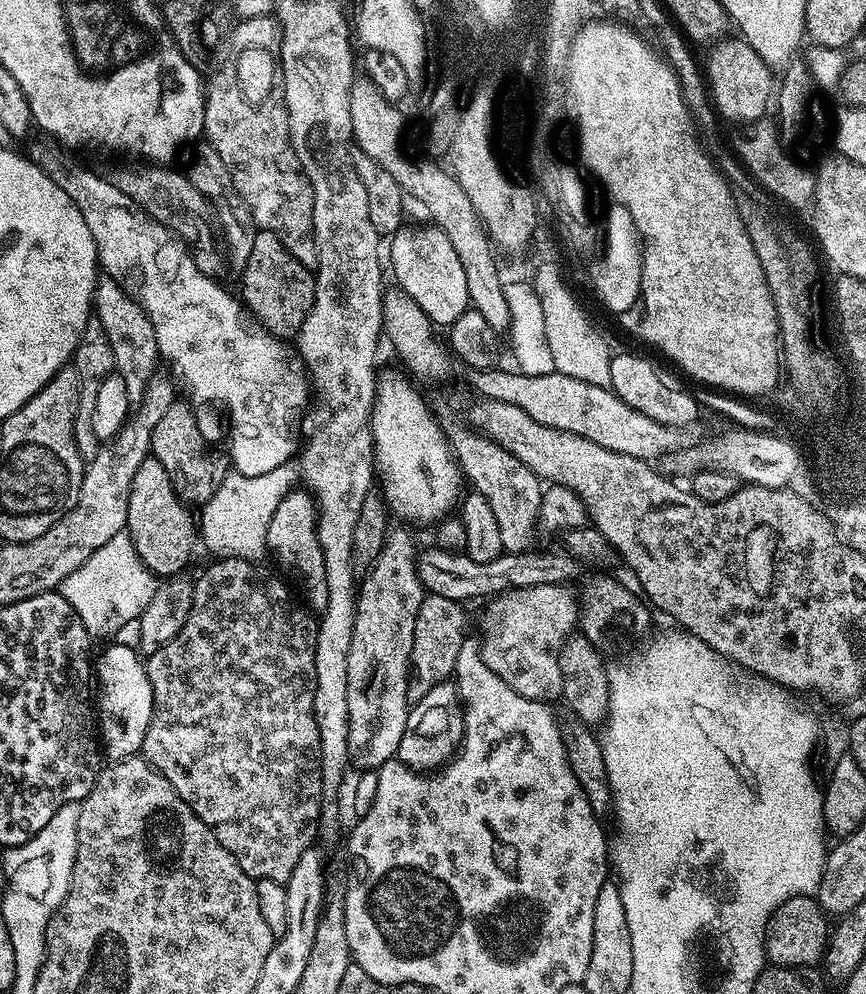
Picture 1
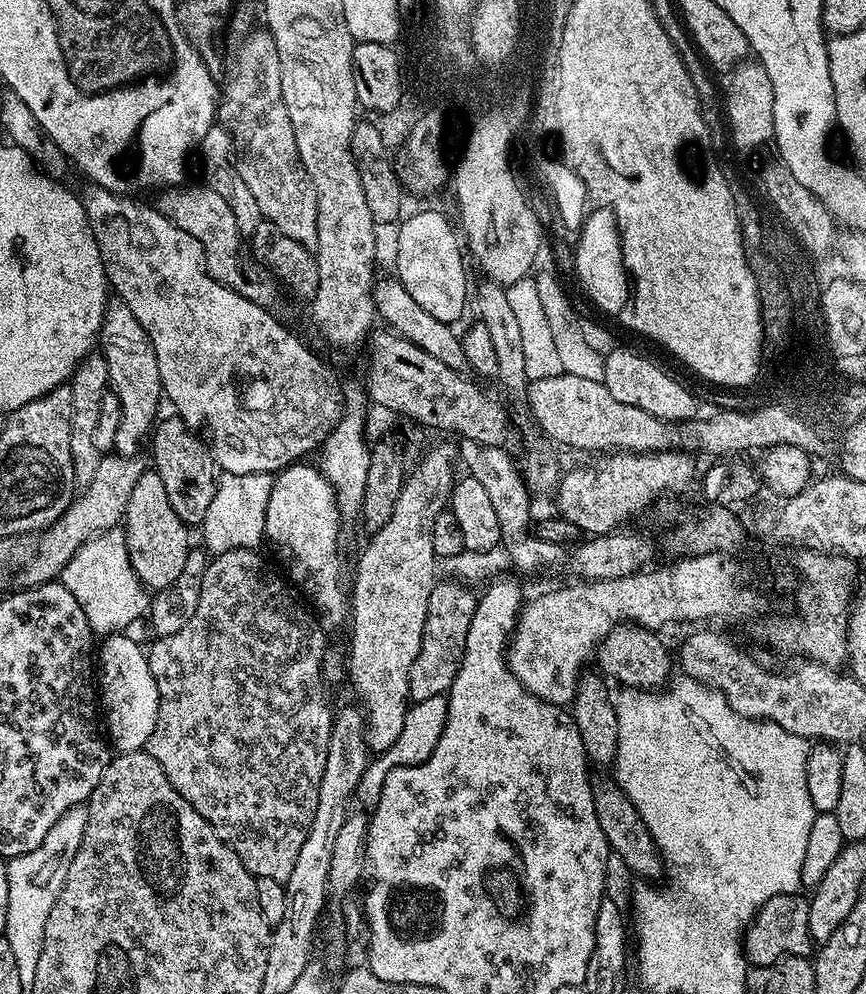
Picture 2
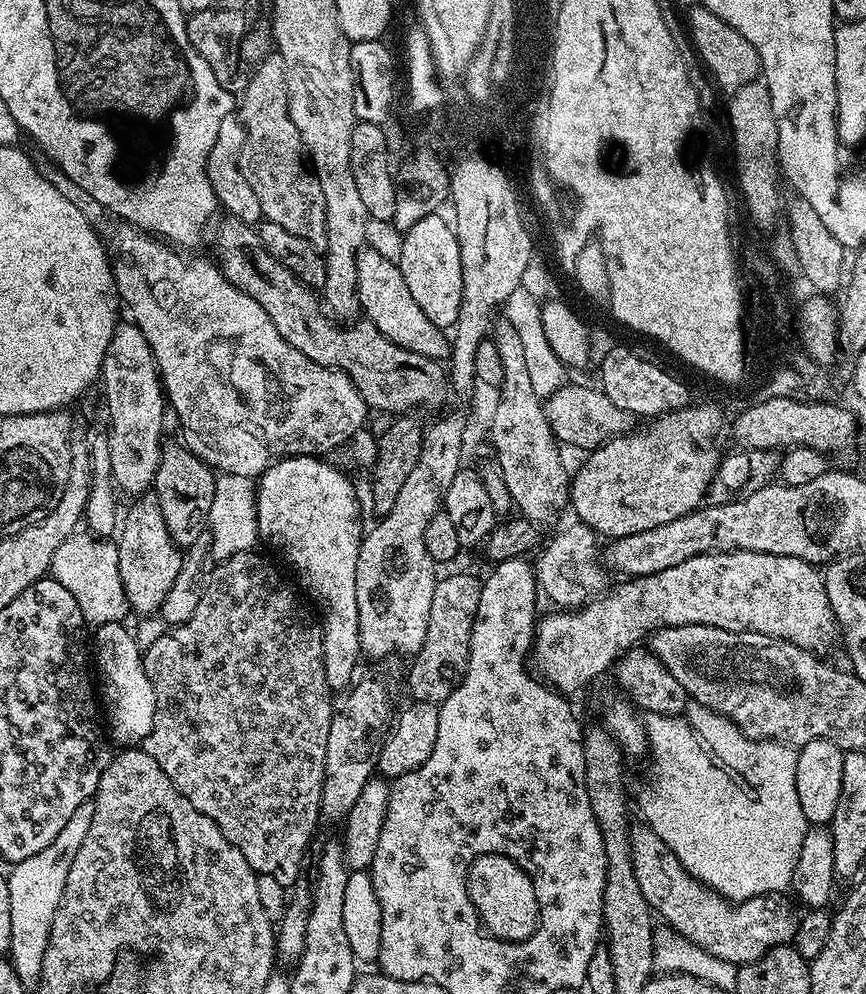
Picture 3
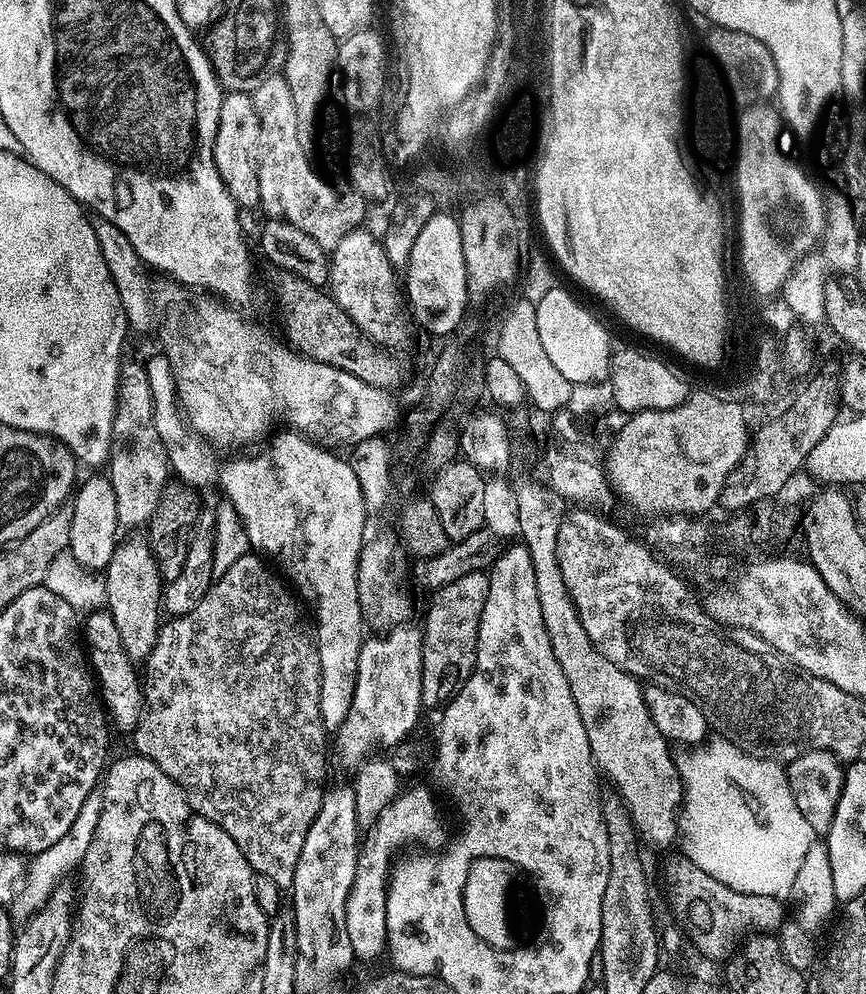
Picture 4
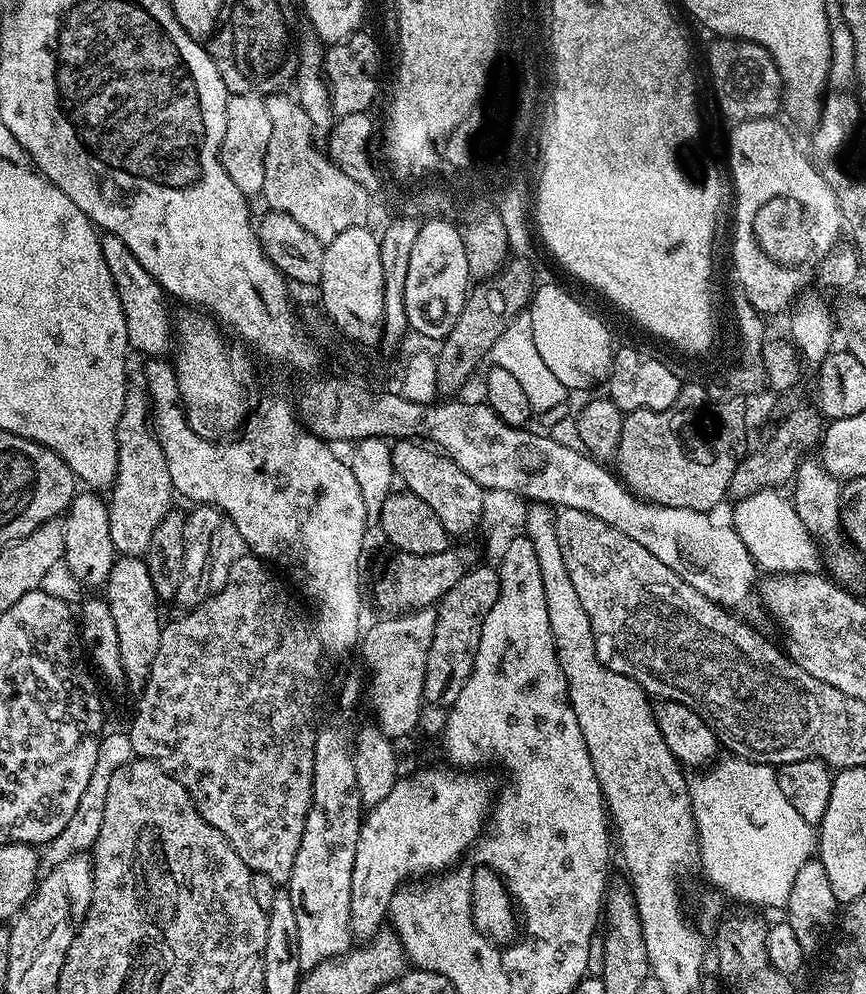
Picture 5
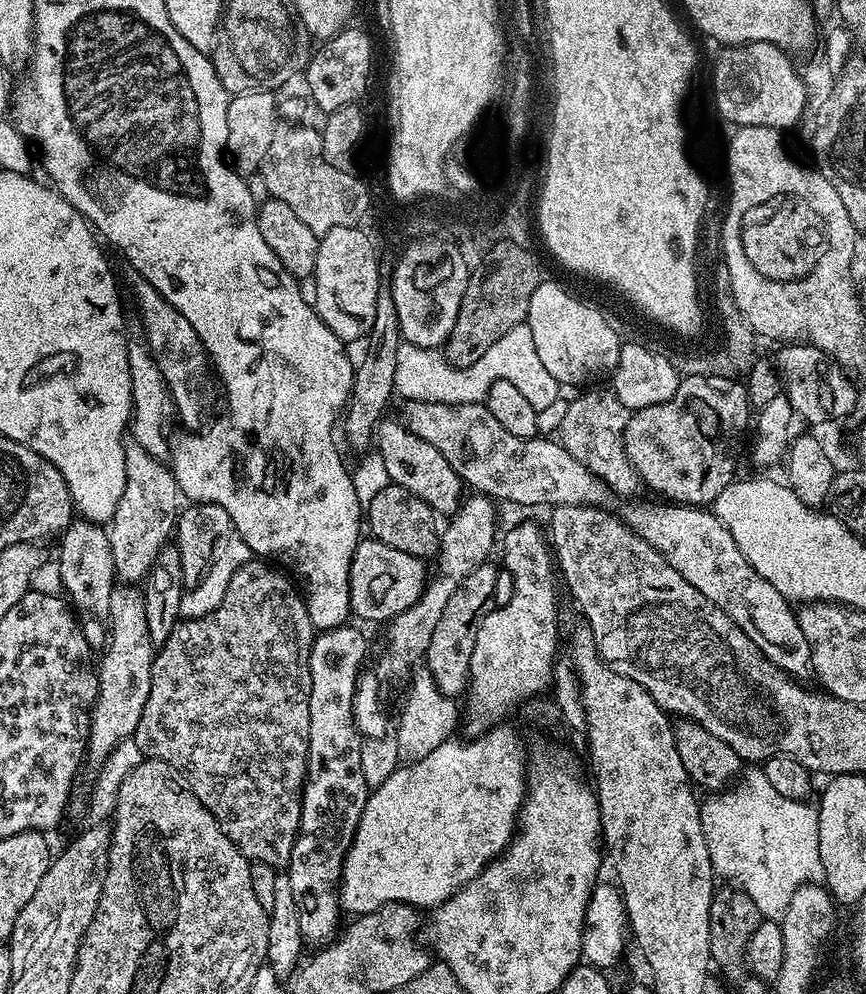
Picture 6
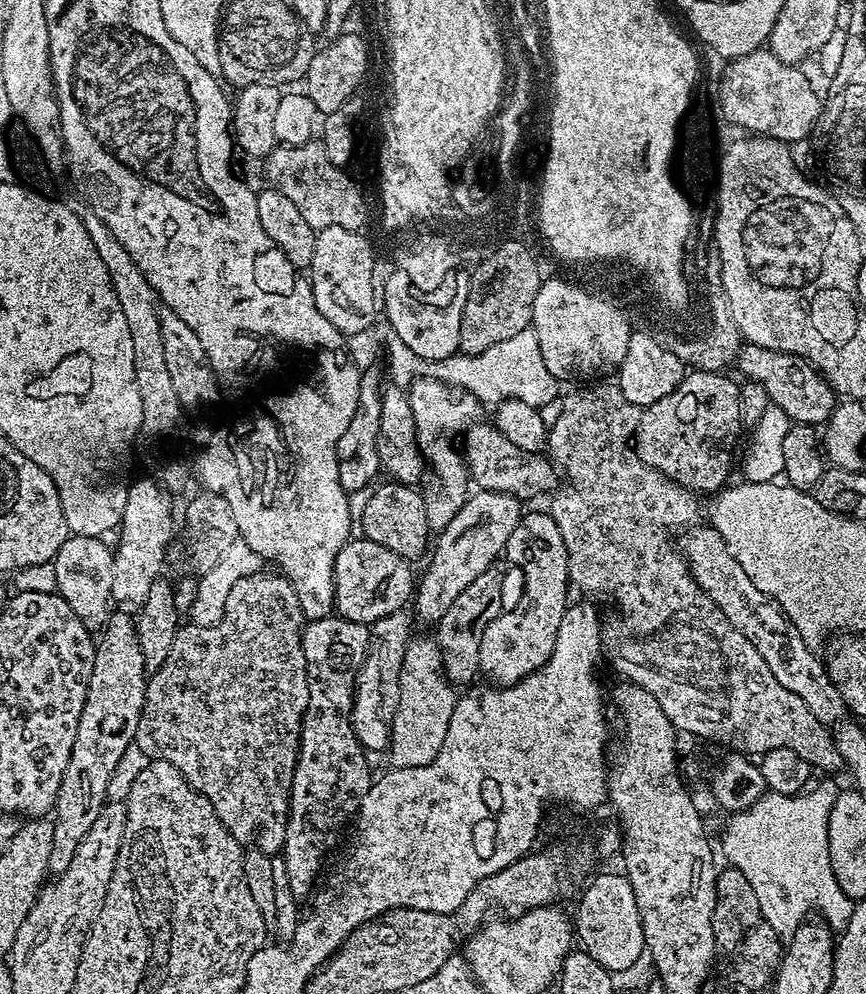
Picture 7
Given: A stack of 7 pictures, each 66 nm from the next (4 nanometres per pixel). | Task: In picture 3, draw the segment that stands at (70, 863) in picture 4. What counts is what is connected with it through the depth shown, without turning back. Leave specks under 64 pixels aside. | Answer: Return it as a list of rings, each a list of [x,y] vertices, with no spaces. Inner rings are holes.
[[[92,804],[78,806],[78,810],[70,814],[70,822],[62,826],[58,838],[54,838],[54,842],[50,842],[46,850],[25,860],[15,861],[11,865],[12,873],[7,873],[12,919],[10,956],[15,963],[16,971],[21,974],[38,974],[42,970],[42,958],[46,954],[54,910],[62,898],[66,874],[70,874],[70,862],[74,862],[74,854],[78,854],[78,846],[82,846],[82,838],[86,838],[86,830],[90,830],[90,818],[94,818]]]

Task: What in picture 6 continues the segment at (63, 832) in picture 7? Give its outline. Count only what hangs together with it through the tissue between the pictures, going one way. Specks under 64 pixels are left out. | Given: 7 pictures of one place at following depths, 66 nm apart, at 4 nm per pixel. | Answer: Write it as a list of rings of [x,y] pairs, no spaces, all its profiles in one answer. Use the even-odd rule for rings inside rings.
[[[116,586],[113,587],[110,594],[110,618],[108,619],[108,642],[102,649],[102,655],[98,660],[98,671],[96,674],[96,701],[92,707],[92,720],[88,724],[88,747],[86,749],[86,760],[90,765],[99,766],[104,763],[104,759],[110,754],[110,750],[114,750],[114,746],[118,746],[118,742],[135,737],[136,727],[138,726],[138,718],[142,718],[142,710],[146,710],[146,698],[150,698],[150,678],[152,677],[152,658],[154,655],[154,646],[150,642],[150,630],[146,630],[146,606],[144,605],[144,597],[141,589],[136,586]]]

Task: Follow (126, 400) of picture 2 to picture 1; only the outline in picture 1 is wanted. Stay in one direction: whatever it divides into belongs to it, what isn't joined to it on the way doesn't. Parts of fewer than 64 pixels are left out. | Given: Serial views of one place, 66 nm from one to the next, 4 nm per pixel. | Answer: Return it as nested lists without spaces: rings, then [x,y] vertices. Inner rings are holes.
[[[107,278],[96,281],[94,297],[94,316],[102,322],[102,330],[106,330],[106,342],[110,342],[110,350],[114,350],[115,371],[125,383],[126,394],[133,402],[139,402],[144,397],[153,375],[158,372],[160,351],[154,338],[154,326],[150,326],[150,318],[142,310],[142,306],[133,296],[128,296],[118,282]]]

